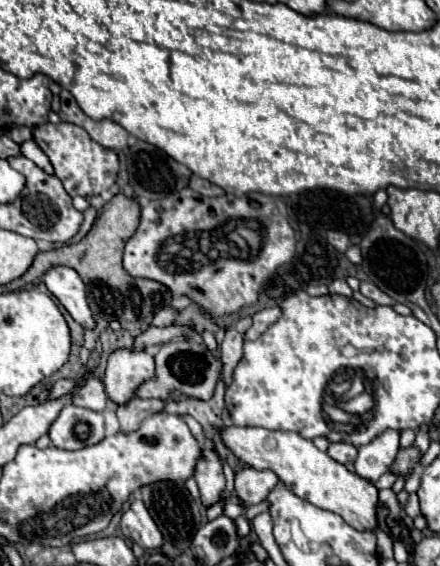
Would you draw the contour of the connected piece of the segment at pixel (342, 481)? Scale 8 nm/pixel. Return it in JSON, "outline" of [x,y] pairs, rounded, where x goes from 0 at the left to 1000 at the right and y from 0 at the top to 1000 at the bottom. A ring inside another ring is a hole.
{"outline":[[[505,754],[500,758],[505,783],[559,822],[577,829],[609,829],[632,839],[632,846],[677,878],[714,889],[727,899],[768,906],[791,928],[805,935],[841,935],[855,938],[859,931],[877,942],[882,931],[873,917],[859,917],[859,864],[845,853],[832,853],[832,846],[814,843],[809,836],[795,836],[782,822],[750,811],[745,800],[718,793],[718,786],[668,761],[614,761],[600,754]]]}

